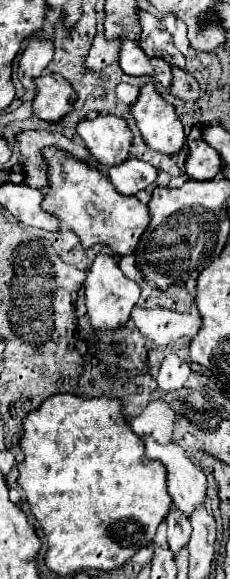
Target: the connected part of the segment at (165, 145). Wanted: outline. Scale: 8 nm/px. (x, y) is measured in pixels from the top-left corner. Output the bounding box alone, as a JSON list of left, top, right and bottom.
[131,82,185,154]

